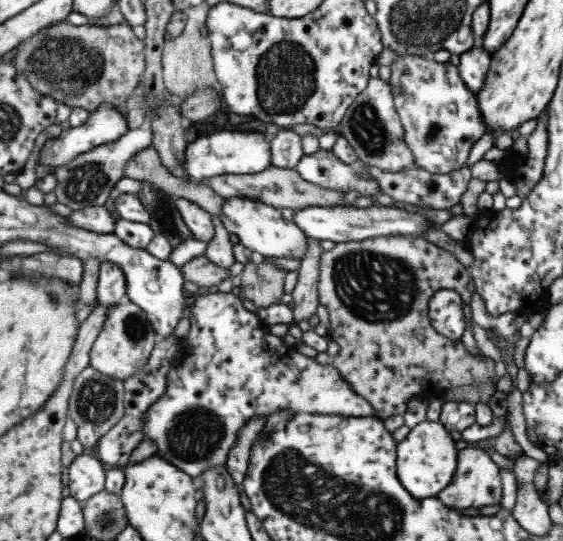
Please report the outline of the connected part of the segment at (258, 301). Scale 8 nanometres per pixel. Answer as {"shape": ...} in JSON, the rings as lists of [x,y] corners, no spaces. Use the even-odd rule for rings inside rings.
{"shape":[[[255,257],[243,264],[235,282],[242,296],[254,307],[266,308],[279,302],[285,273],[276,265]]]}

